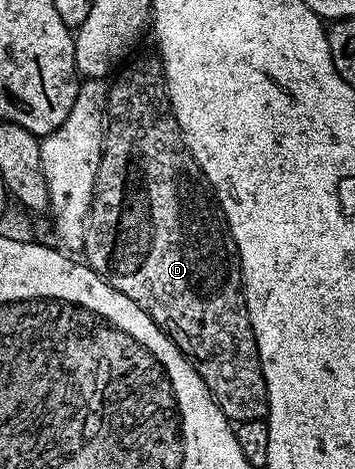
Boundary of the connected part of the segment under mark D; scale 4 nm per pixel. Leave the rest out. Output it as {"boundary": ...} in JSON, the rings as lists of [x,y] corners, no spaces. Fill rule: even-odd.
{"boundary":[[[155,54],[134,60],[110,81],[107,89],[103,153],[97,166],[95,193],[91,195],[81,252],[87,255],[86,263],[102,280],[121,290],[125,298],[133,298],[182,350],[228,420],[262,420],[267,415],[267,387],[249,322],[247,300],[243,297],[235,240],[209,191],[203,171],[183,141],[183,131],[167,96],[162,60]]]}

